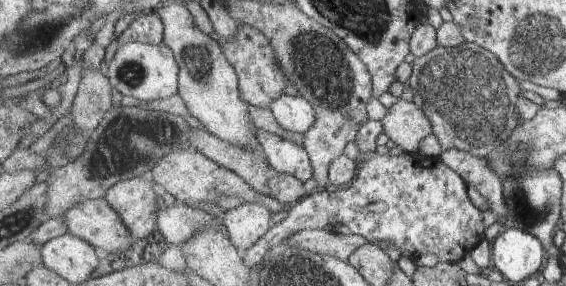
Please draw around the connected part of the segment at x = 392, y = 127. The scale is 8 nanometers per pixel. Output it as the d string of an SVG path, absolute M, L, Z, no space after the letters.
M401 96L388 109L383 120L383 132L402 148L404 154L418 152L422 138L435 134L427 114L414 101L408 102Z

